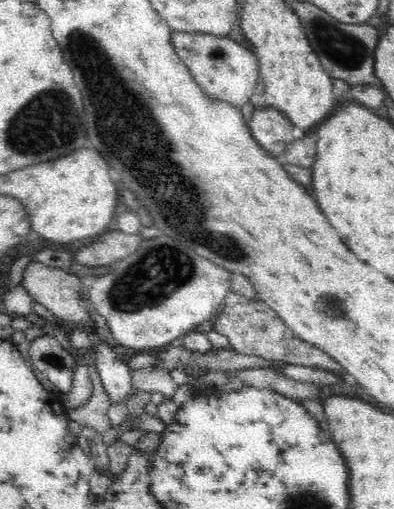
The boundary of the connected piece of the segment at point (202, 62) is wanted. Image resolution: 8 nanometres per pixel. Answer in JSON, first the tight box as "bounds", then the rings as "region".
{"bounds":[172,31,259,108],"region":[[[174,31],[172,45],[206,97],[238,108],[251,102],[259,79],[259,63],[251,50],[236,44],[229,36],[219,37],[192,32]]]}

